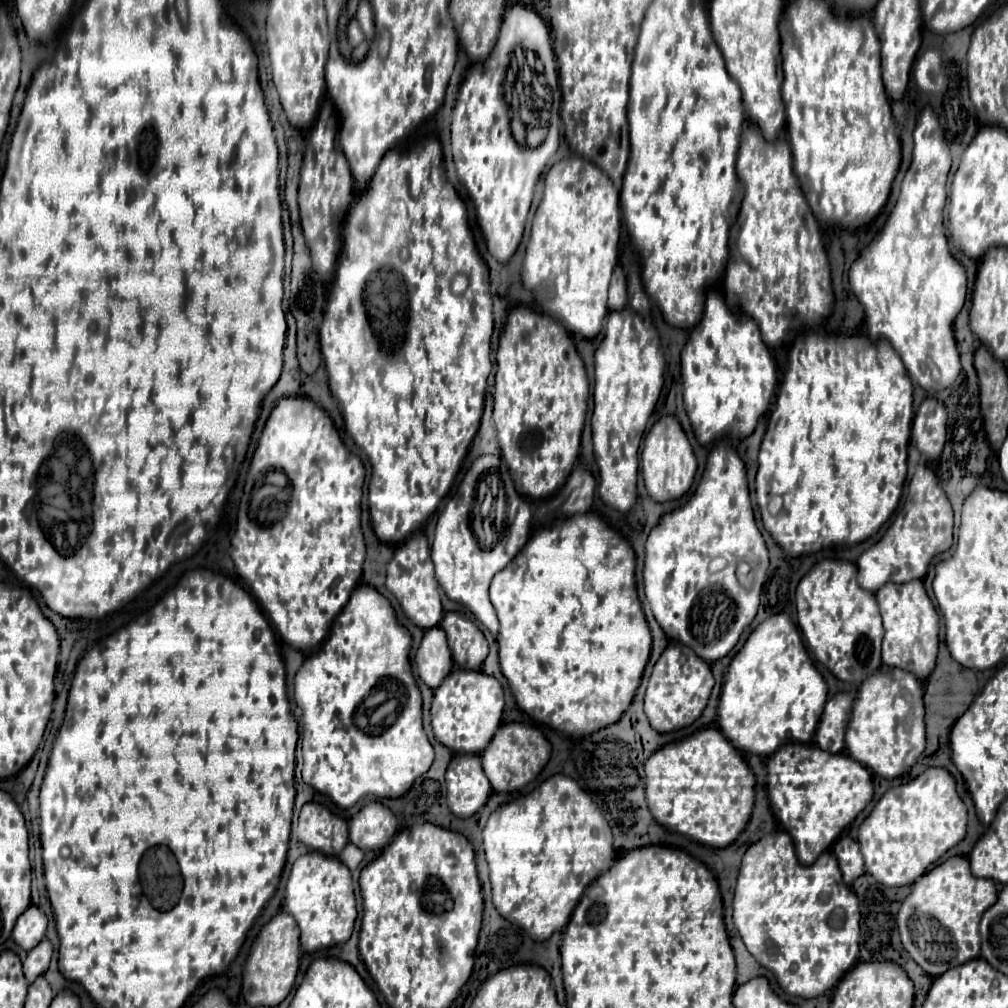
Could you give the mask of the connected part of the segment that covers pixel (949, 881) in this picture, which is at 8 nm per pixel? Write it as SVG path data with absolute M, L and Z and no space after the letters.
M950 857L912 883L910 895L902 901L896 925L904 949L932 977L950 967L962 965L980 955L978 921L996 901L998 887L992 879L974 877L966 857Z

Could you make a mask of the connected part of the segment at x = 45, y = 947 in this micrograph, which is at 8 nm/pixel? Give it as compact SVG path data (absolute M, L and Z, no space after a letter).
M42 939L34 949L28 951L26 959L22 961L28 983L32 983L38 975L42 975L48 969L50 957L52 957L52 943L48 939Z

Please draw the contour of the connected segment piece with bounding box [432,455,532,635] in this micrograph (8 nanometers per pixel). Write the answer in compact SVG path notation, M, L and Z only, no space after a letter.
M480 455L460 483L460 493L442 511L432 543L436 577L446 595L466 605L490 633L498 633L498 615L488 589L492 577L502 571L530 535L532 511L512 481L508 465L500 455Z

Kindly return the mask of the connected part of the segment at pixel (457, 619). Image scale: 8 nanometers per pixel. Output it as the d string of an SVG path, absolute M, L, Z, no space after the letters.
M448 611L440 627L448 635L448 645L456 665L480 669L488 655L488 643L476 623L458 611Z

